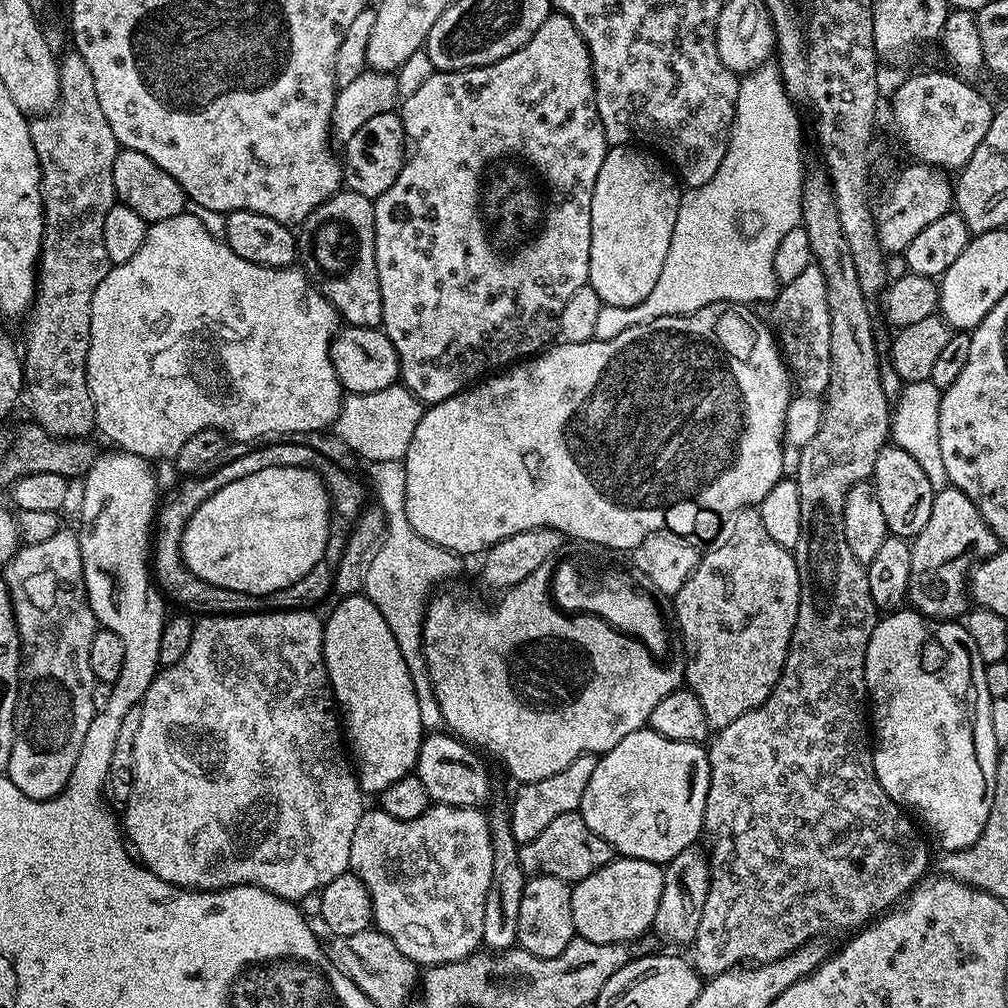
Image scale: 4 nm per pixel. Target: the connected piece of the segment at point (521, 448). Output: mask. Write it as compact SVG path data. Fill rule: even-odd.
M723 300L685 316L663 316L630 326L630 330L622 330L618 338L577 344L560 342L481 379L442 402L425 407L403 458L406 470L404 505L410 526L414 526L422 538L457 554L483 554L510 534L522 534L522 530L535 528L553 528L573 541L600 544L624 554L637 548L652 532L673 532L689 538L708 536L723 526L724 520L720 516L732 518L743 508L759 506L762 498L766 498L770 489L785 475L784 423L788 404L794 397L794 384L771 327L752 312L755 311L749 305ZM700 508L716 516L696 516Z

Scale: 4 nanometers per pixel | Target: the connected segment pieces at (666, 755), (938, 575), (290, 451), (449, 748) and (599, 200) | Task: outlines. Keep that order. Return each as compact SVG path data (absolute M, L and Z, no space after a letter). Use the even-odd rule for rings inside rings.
M639 728L634 734L626 734L618 746L603 753L594 766L594 775L582 793L580 817L620 856L638 858L646 862L665 865L682 850L693 847L704 832L704 811L710 790L710 766L704 744L676 742L664 738L653 728Z
M951 486L936 493L926 526L922 526L917 536L911 537L910 543L907 603L923 616L953 622L959 621L970 608L969 573L981 560L990 558L1002 548L999 538L986 526L978 506L974 506L962 490Z
M271 444L253 447L251 450L244 450L241 456L225 459L220 467L205 476L186 476L177 479L176 488L168 493L163 493L156 509L154 521L154 543L151 545L150 567L154 573L157 588L169 601L181 604L181 609L197 608L200 614L251 614L259 612L262 608L261 597L254 594L244 594L234 590L219 588L213 584L207 584L202 578L198 578L191 570L184 565L184 555L180 549L182 534L198 506L210 498L222 486L230 486L230 482L238 482L238 478L246 478L246 474L255 474L257 470L266 470L266 466L298 466L299 468L313 468L324 480L328 487L328 494L332 498L332 521L330 522L330 534L328 535L328 551L326 560L329 565L336 565L342 558L342 550L348 541L348 535L356 524L356 519L363 514L366 507L364 500L364 488L360 480L351 471L342 469L332 464L326 457L317 455L314 449L306 445L294 444Z
M447 731L425 735L414 775L426 786L429 801L455 808L480 808L489 803L492 780L488 777L487 766L475 754L465 741Z
M640 146L609 147L602 170L598 170L598 182L594 182L588 283L598 290L600 301L610 306L634 306L654 290L670 238L674 238L674 222L678 222L682 188L677 177L663 159L636 147Z

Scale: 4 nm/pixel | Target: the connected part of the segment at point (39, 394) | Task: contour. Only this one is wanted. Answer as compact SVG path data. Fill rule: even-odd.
M68 50L58 60L60 67L60 100L56 107L29 123L30 138L40 163L40 193L44 203L44 241L40 247L40 263L36 282L36 297L27 313L28 345L23 345L24 392L32 403L31 419L52 436L63 440L79 440L91 437L96 428L94 398L90 398L86 362L90 350L90 302L98 282L106 278L110 261L106 254L106 242L102 238L102 226L106 226L106 214L116 203L114 190L114 158L121 146L102 114L98 103L98 90L94 90L94 74L86 66L86 58L74 50Z

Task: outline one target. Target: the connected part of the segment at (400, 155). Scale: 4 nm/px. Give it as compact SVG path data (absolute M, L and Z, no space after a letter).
M395 111L386 114L374 114L370 122L365 122L357 132L343 145L342 163L344 166L344 184L347 191L362 194L367 200L386 194L404 168L406 159L406 137L404 124Z

